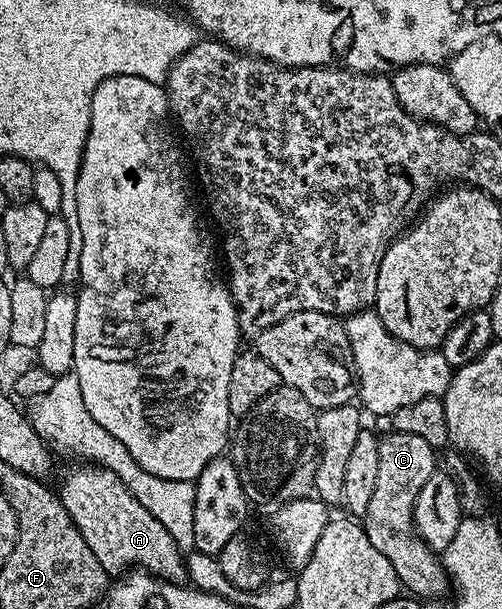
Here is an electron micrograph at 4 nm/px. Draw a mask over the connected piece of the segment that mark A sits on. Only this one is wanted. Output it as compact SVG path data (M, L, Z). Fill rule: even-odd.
M82 464L79 467L79 470L72 471L63 480L60 497L68 516L72 516L76 528L80 528L80 536L84 536L84 544L92 548L96 560L100 560L107 575L118 576L127 568L137 568L139 571L155 574L165 582L185 583L187 570L184 551L176 544L176 540L172 540L172 536L168 536L168 528L164 528L164 524L160 524L160 520L156 520L156 516L152 516L152 512L148 512L148 508L144 508L144 504L140 504L136 496L132 496L132 492L120 480L120 476L116 476L116 472L93 464Z

